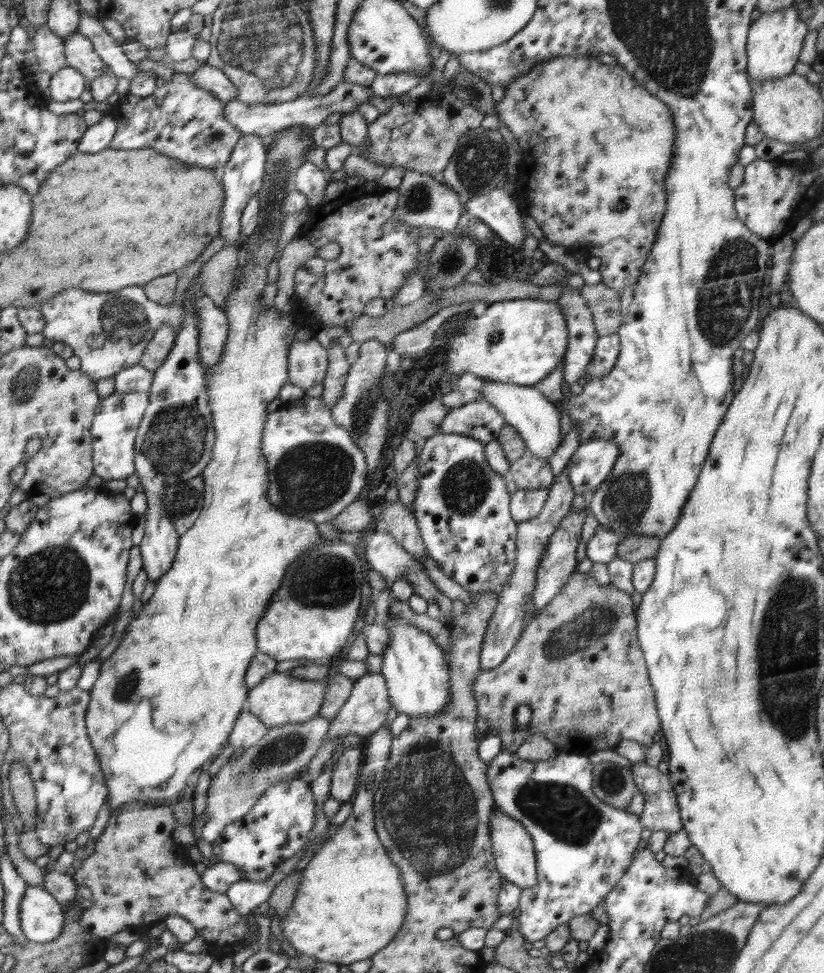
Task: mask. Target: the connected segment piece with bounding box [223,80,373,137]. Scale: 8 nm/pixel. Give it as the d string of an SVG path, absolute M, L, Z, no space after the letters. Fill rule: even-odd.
M340 81L340 84L333 86L325 95L321 97L302 95L294 100L281 103L270 104L248 104L239 101L237 98L223 101L226 120L233 124L242 135L255 134L258 136L267 136L279 133L281 130L292 125L304 125L315 128L323 124L324 120L335 113L347 113L356 110L362 102L368 102L369 96L372 96L373 90L369 86L361 84Z

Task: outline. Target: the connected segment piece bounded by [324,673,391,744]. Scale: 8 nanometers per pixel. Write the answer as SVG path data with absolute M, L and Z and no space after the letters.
M368 673L353 684L350 697L330 722L328 733L324 737L324 744L335 738L342 738L348 735L359 735L361 738L369 737L385 724L386 715L390 707L391 702L389 701L384 676L382 674Z

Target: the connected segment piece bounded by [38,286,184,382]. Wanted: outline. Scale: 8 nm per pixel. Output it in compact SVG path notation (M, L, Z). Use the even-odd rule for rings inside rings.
M140 286L126 288L126 292L86 292L80 288L64 290L38 306L46 319L43 335L47 344L63 342L78 356L80 370L97 382L114 376L141 361L141 356L156 330L166 324L177 333L184 318L181 306L160 306L148 300Z

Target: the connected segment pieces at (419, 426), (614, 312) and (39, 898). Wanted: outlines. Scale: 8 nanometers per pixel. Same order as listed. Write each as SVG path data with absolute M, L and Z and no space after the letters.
M432 400L424 406L418 406L410 420L410 435L425 440L438 434L449 410L440 400Z
M604 283L585 284L579 292L592 309L593 323L600 336L618 332L621 324L620 293Z
M27 886L21 900L21 929L29 943L50 944L65 926L65 914L56 899L41 886Z

